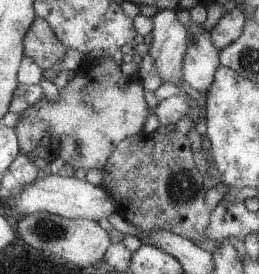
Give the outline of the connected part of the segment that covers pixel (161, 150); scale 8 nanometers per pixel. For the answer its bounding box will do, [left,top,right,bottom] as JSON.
[101,115,211,239]

